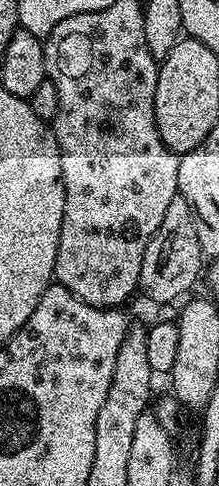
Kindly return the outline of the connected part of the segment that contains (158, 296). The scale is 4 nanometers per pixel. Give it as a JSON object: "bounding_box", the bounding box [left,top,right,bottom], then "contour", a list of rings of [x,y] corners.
{"bounding_box":[139,196,202,302],"contour":[[[177,196],[174,200],[170,200],[170,208],[166,208],[166,216],[162,216],[162,224],[158,224],[158,232],[154,232],[150,244],[146,244],[146,256],[142,256],[139,289],[142,294],[144,290],[145,296],[152,302],[172,302],[175,298],[180,297],[183,299],[189,293],[187,290],[195,284],[196,277],[199,274],[201,277],[202,266],[200,270],[200,262],[202,263],[202,255],[192,209],[190,204],[186,204],[184,198]]]}

